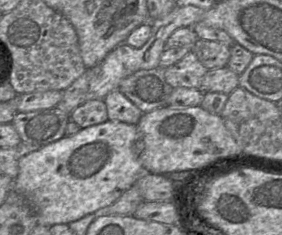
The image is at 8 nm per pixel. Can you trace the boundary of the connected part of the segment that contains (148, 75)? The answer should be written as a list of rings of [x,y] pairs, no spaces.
[[[158,67],[151,70],[137,71],[124,79],[117,90],[124,94],[144,114],[167,107],[169,105],[169,97],[174,88],[166,82],[163,70]]]

